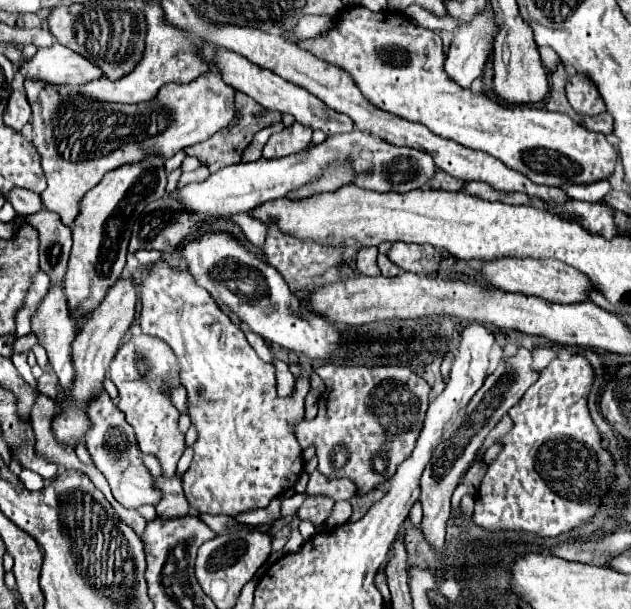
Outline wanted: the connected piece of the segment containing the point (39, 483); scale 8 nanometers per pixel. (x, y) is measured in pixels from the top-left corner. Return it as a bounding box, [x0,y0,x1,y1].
[20,469,44,489]

